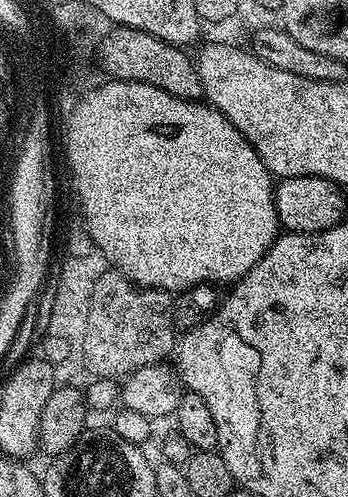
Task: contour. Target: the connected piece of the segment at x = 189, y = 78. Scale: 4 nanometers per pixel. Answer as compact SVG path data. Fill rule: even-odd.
M118 26L105 37L108 43L105 44L99 62L110 78L125 75L127 82L147 82L164 92L174 94L177 98L198 100L203 97L198 67L195 59L191 55L190 58L186 55L189 53L185 49L168 44L148 32L131 26Z

